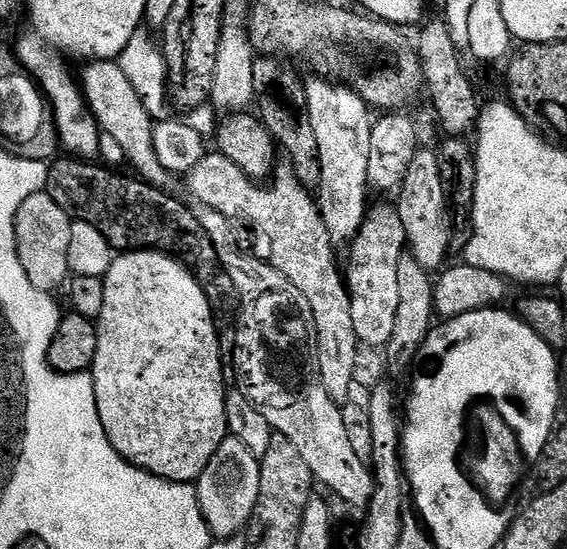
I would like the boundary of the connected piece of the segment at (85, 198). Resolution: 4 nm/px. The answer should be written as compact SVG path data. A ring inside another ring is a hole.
M73 157L64 158L58 158L50 166L47 188L49 195L55 197L55 201L58 202L59 209L63 209L69 214L69 218L76 222L95 225L95 229L99 229L99 233L103 233L103 237L107 237L114 252L162 251L165 255L172 255L180 259L205 288L205 296L208 297L209 304L213 306L216 322L222 328L229 326L232 328L235 323L233 282L225 271L225 266L219 261L219 253L215 249L211 237L207 237L207 229L203 229L203 225L199 225L194 208L192 206L189 208L187 204L180 203L175 196L168 195L168 190L154 187L152 183L147 183L140 177L134 177L132 174L129 174L130 176L120 175L122 173L120 170L110 169L105 165L96 167L98 164L93 161L78 161Z

